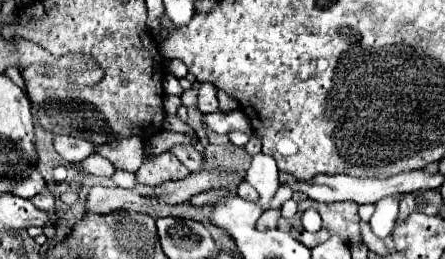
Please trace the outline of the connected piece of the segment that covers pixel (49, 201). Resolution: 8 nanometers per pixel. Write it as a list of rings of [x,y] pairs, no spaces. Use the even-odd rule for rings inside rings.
[[[47,184],[33,200],[31,200],[39,210],[45,210],[47,208],[47,212],[51,214],[53,212],[53,208],[55,208],[55,196],[53,196],[53,188]]]

